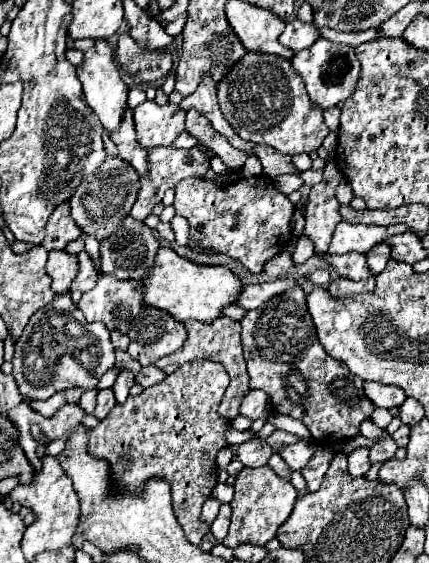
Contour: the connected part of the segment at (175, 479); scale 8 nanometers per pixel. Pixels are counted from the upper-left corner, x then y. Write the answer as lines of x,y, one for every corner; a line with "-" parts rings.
191,361
167,375
155,387
143,389
137,397
129,397
125,405
115,405
111,413
89,431
89,451
109,461
113,479
119,487
135,489
147,477
163,477
169,481
172,506
189,543
199,545
209,525
199,519
205,499
217,483
215,455
225,447
223,433
229,421
217,415
219,401
229,385
223,365
213,361

